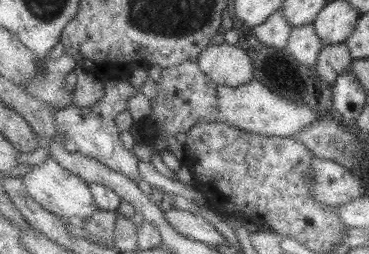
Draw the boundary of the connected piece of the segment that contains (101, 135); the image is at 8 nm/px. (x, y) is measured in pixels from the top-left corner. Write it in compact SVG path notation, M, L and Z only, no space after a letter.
M108 79L105 81L104 96L98 99L96 104L89 107L79 107L78 105L70 105L58 109L54 113L56 118L56 133L66 134L68 141L72 140L78 148L78 152L94 158L108 166L112 170L127 176L138 182L140 172L138 170L138 161L136 151L126 149L122 144L116 128L115 118L118 112L122 112L128 108L128 99L132 95L136 95L140 88L135 88L127 79Z

